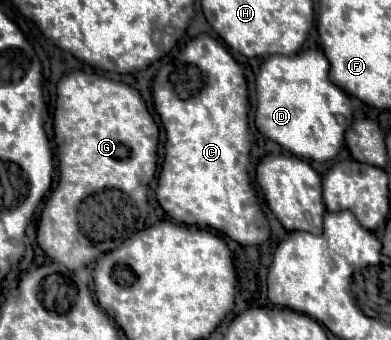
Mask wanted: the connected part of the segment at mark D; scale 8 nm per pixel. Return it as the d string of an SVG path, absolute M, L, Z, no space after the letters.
M303 50L295 56L269 56L257 74L255 126L269 140L291 154L327 162L343 146L343 134L353 120L349 96L329 80L329 62L321 50Z

